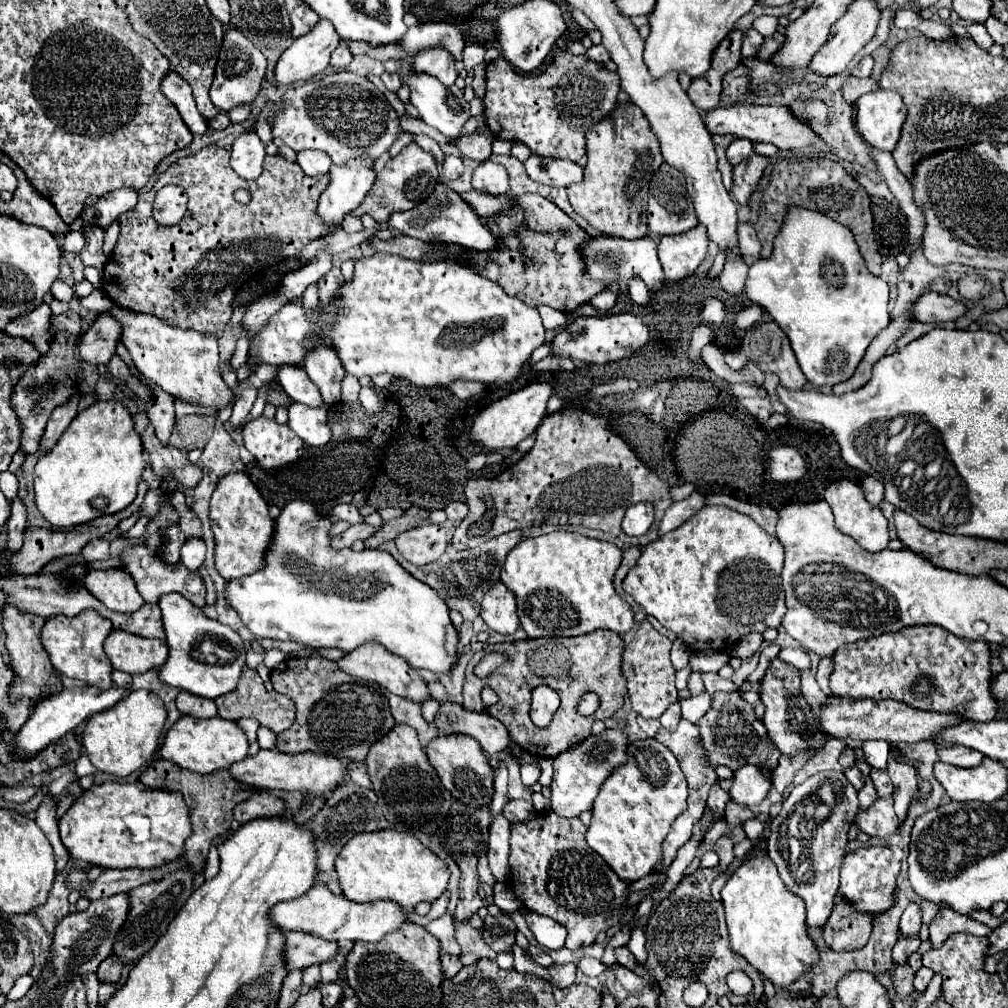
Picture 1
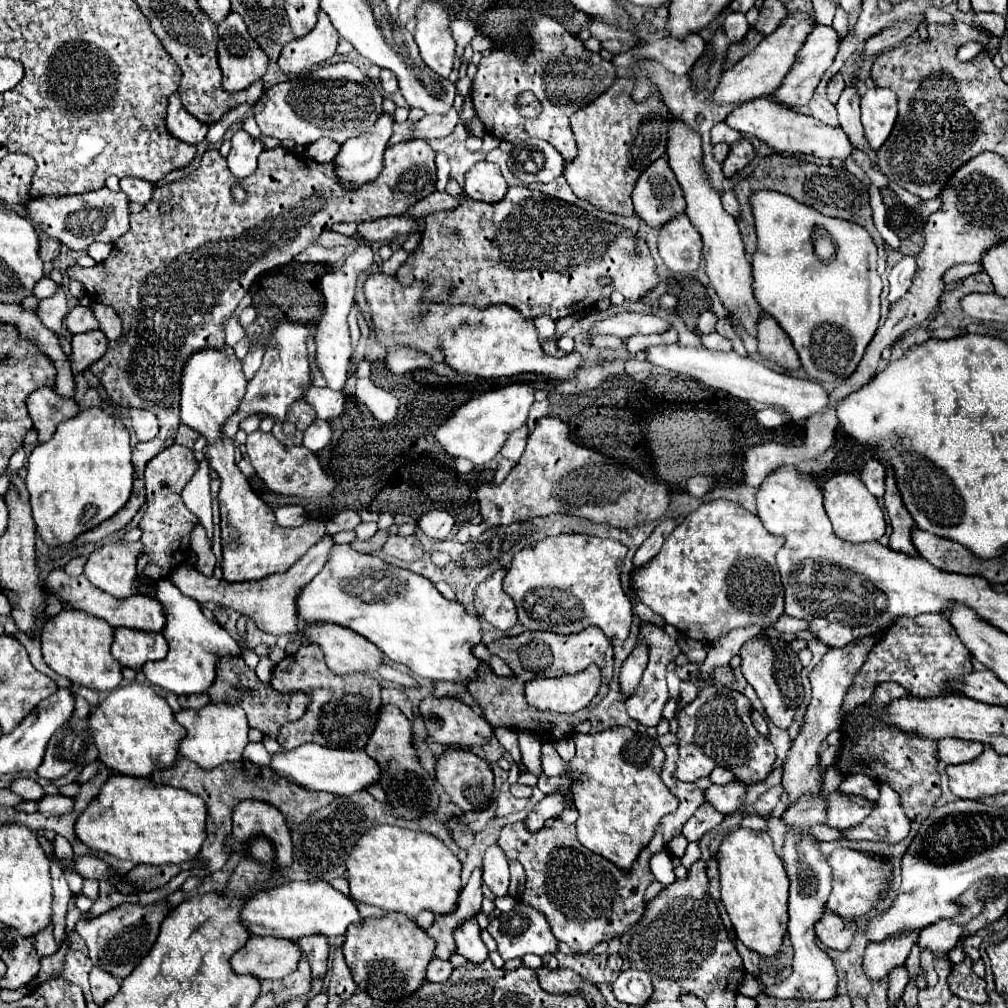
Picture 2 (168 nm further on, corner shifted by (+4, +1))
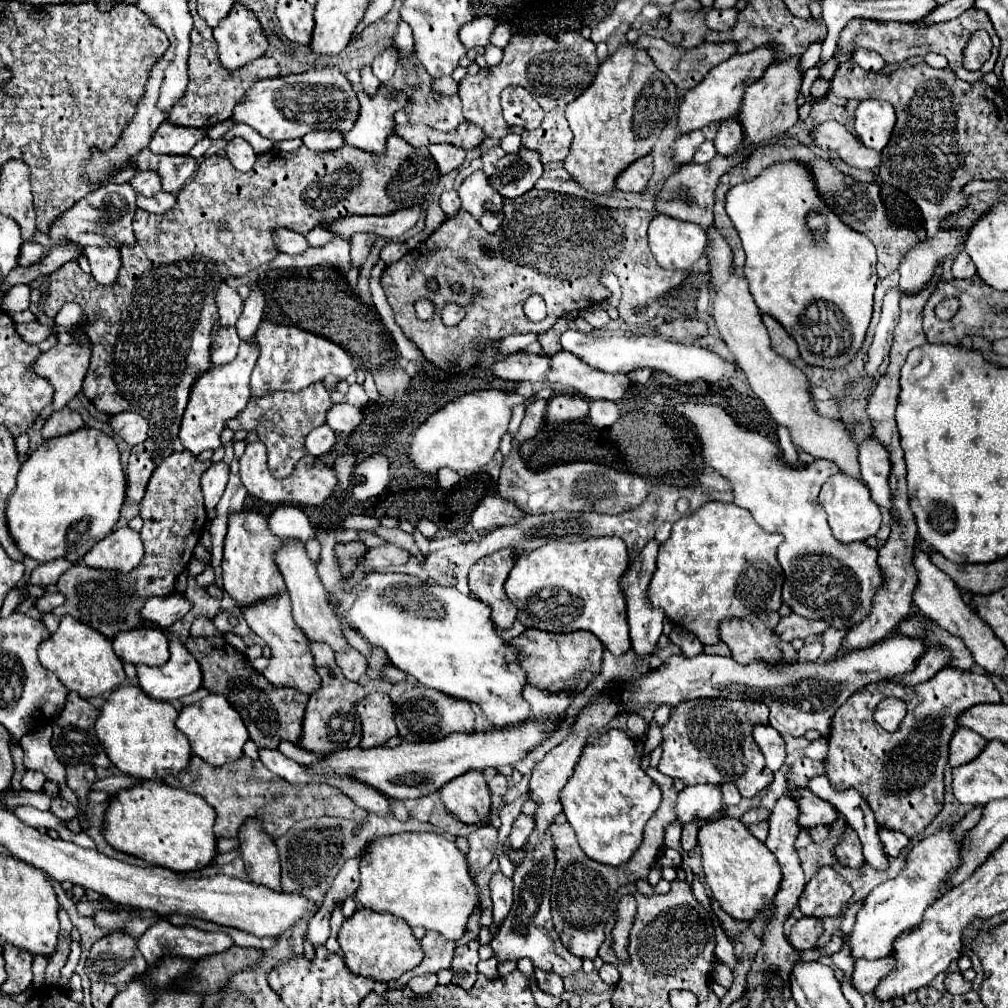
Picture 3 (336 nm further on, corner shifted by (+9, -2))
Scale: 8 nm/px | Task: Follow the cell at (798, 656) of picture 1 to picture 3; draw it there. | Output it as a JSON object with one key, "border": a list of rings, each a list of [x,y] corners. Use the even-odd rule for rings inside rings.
{"border":[[[817,641],[817,643],[811,643],[811,645],[803,645],[799,651],[797,651],[797,661],[799,663],[809,663],[809,661],[815,661],[819,655],[821,655],[821,649],[823,645]]]}

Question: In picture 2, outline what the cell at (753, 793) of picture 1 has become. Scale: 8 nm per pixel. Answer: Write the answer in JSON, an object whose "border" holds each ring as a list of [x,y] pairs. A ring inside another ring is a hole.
{"border":[[[730,782],[726,786],[712,784],[710,788],[704,790],[704,798],[710,806],[714,806],[714,810],[728,816],[738,806],[742,806],[742,802],[746,798],[746,784],[744,782]]]}

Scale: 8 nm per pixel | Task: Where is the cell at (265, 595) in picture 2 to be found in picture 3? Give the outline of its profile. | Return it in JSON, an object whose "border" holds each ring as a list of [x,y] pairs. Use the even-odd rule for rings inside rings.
{"border":[[[287,589],[265,597],[263,601],[257,601],[253,605],[239,605],[239,609],[253,633],[265,639],[265,643],[271,647],[271,663],[263,671],[265,679],[273,685],[289,685],[301,689],[303,693],[313,693],[321,679],[317,677],[315,663],[309,653],[309,641],[305,641],[305,635],[301,633],[301,629],[297,629],[291,617],[291,601]]]}

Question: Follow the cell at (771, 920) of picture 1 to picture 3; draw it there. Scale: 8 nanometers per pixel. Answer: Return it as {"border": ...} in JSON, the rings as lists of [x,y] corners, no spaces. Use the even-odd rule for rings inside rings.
{"border":[[[731,817],[713,819],[703,825],[699,833],[699,845],[705,881],[721,909],[735,921],[755,923],[765,907],[773,905],[773,899],[779,891],[781,869],[777,865],[777,857],[757,837],[753,837],[739,819]]]}

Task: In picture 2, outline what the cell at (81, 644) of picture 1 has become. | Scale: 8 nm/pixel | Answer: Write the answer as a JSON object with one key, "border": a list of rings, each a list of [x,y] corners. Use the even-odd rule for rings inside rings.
{"border":[[[64,608],[58,616],[52,616],[42,632],[42,654],[44,662],[60,676],[66,676],[74,684],[110,692],[122,682],[122,666],[110,654],[112,628],[102,618],[94,618],[82,610]]]}

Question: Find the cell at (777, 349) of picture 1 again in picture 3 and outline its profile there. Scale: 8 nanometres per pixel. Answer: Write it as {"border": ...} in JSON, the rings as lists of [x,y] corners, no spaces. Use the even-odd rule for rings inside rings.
{"border":[[[763,315],[763,323],[769,331],[769,337],[771,337],[771,349],[785,357],[787,361],[793,361],[799,357],[799,351],[797,351],[797,343],[793,341],[793,337],[789,337],[785,333],[785,329],[781,329],[781,325],[777,325],[777,321],[773,321],[773,317],[769,315]]]}

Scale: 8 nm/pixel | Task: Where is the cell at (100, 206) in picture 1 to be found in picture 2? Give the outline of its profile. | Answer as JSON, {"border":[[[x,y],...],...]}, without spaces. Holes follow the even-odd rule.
{"border":[[[122,178],[120,188],[126,192],[130,202],[146,204],[146,202],[150,202],[156,186],[154,186],[154,182],[146,182],[146,180],[140,180],[140,178]]]}

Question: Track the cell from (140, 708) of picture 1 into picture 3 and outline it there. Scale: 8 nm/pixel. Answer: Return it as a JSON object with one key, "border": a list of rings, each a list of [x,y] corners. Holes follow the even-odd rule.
{"border":[[[121,685],[103,703],[95,731],[113,767],[135,779],[163,779],[185,769],[191,757],[187,737],[175,727],[177,715],[171,703],[153,701],[137,685]]]}

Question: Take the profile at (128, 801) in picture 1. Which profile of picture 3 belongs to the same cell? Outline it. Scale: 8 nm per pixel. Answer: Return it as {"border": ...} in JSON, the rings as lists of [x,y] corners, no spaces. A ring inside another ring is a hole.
{"border":[[[137,781],[131,789],[111,795],[105,809],[103,839],[121,853],[177,873],[207,867],[215,857],[215,813],[203,797],[159,781]]]}

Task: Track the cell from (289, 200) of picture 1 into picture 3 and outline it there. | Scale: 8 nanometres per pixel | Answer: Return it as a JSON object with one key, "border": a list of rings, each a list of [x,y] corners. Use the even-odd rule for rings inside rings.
{"border":[[[393,133],[393,137],[389,137],[387,141],[387,149],[385,149],[385,155],[381,157],[373,157],[369,153],[361,153],[361,149],[353,149],[349,145],[343,145],[343,149],[337,149],[333,153],[311,153],[309,149],[305,149],[305,145],[301,145],[297,151],[293,153],[283,153],[283,151],[277,151],[277,149],[271,149],[269,153],[265,155],[257,155],[257,163],[253,165],[251,171],[247,173],[237,173],[237,169],[233,169],[229,165],[229,159],[219,159],[217,155],[211,155],[211,157],[205,157],[203,163],[199,165],[199,171],[197,175],[191,179],[191,183],[187,183],[179,193],[177,193],[177,205],[169,211],[165,211],[163,215],[153,215],[149,211],[143,211],[143,209],[137,209],[135,211],[135,219],[133,219],[133,231],[135,231],[135,245],[127,247],[123,245],[119,251],[121,251],[121,269],[119,269],[119,277],[113,285],[101,285],[93,279],[91,273],[83,273],[79,269],[79,265],[75,261],[69,261],[65,265],[61,265],[57,271],[53,271],[49,275],[51,279],[51,287],[49,287],[49,295],[47,295],[47,303],[45,303],[45,313],[55,317],[57,311],[63,307],[63,303],[67,301],[75,301],[81,305],[85,317],[83,317],[83,331],[89,335],[89,339],[93,341],[93,349],[91,349],[91,367],[87,371],[87,377],[83,381],[83,393],[85,397],[103,413],[113,413],[113,411],[119,411],[119,405],[129,405],[131,411],[137,411],[141,417],[147,419],[149,423],[149,439],[143,441],[141,445],[133,447],[131,451],[131,457],[129,457],[129,465],[127,465],[127,499],[129,501],[141,501],[143,499],[143,493],[145,493],[145,487],[147,487],[147,481],[153,473],[153,469],[173,453],[173,441],[179,433],[179,425],[181,425],[181,417],[183,417],[183,411],[185,411],[185,405],[187,405],[187,399],[189,399],[189,389],[193,385],[193,381],[205,371],[211,367],[211,329],[217,321],[217,303],[215,303],[215,293],[219,289],[219,285],[223,281],[227,281],[229,277],[243,277],[247,275],[251,269],[263,265],[263,263],[271,263],[277,255],[279,255],[279,249],[273,241],[275,237],[275,229],[277,227],[287,227],[295,233],[309,233],[313,227],[319,227],[319,225],[327,225],[327,223],[333,223],[333,221],[339,221],[343,217],[351,217],[351,215],[389,215],[393,211],[399,211],[399,209],[405,209],[405,207],[413,207],[413,205],[423,205],[427,203],[429,195],[435,191],[437,187],[437,181],[439,181],[439,169],[437,169],[437,163],[431,159],[431,153],[427,151],[427,147],[411,147],[405,139],[401,139],[399,135]]]}

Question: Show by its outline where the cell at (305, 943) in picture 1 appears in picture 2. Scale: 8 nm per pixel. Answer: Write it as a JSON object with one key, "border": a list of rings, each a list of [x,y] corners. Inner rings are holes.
{"border":[[[250,936],[230,958],[230,966],[236,974],[250,974],[258,980],[276,980],[294,972],[300,956],[302,950],[292,940]]]}

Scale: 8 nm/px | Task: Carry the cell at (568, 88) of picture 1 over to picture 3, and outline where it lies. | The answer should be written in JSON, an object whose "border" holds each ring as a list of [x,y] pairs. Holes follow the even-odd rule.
{"border":[[[561,31],[555,37],[547,33],[513,35],[509,45],[503,49],[503,59],[499,65],[489,67],[489,73],[479,71],[477,75],[465,75],[461,79],[459,99],[463,105],[463,115],[467,121],[479,125],[487,137],[503,139],[507,133],[511,133],[511,127],[501,115],[499,95],[507,85],[521,85],[537,99],[545,111],[545,119],[537,129],[521,133],[521,145],[539,151],[543,163],[563,161],[573,139],[571,129],[565,123],[565,107],[593,83],[597,69],[599,59],[595,55],[595,45],[575,31]]]}

